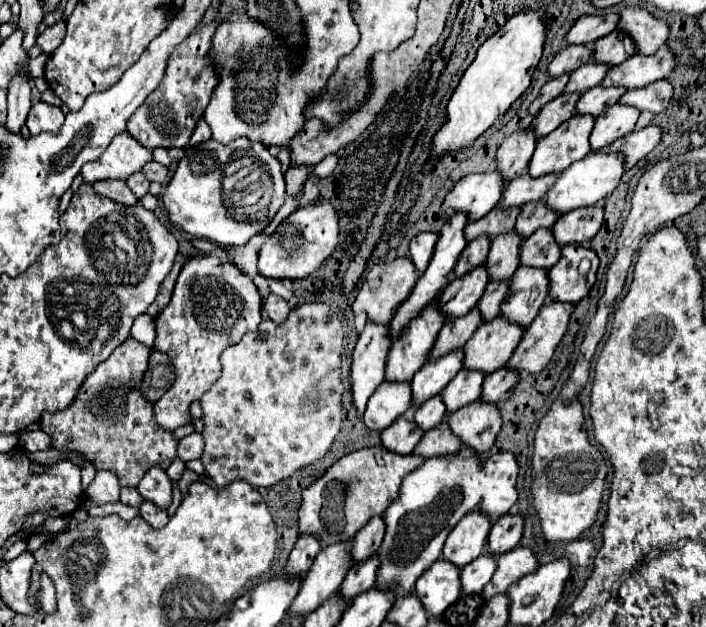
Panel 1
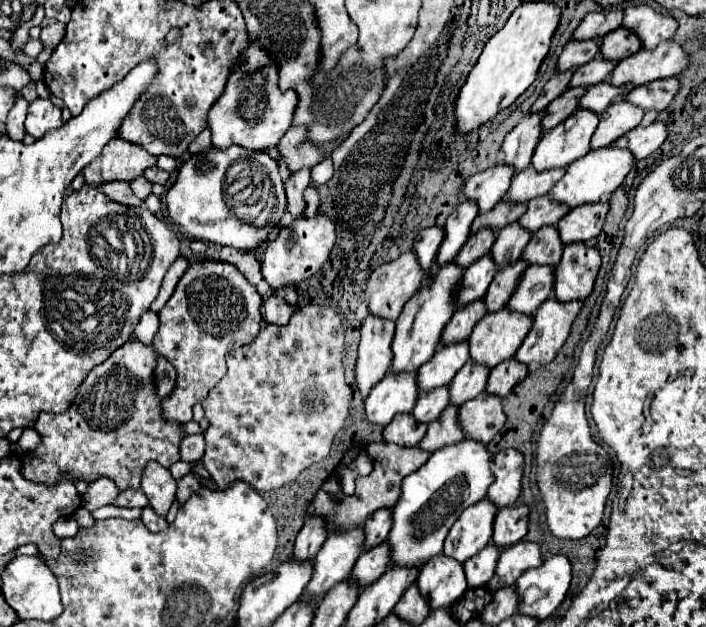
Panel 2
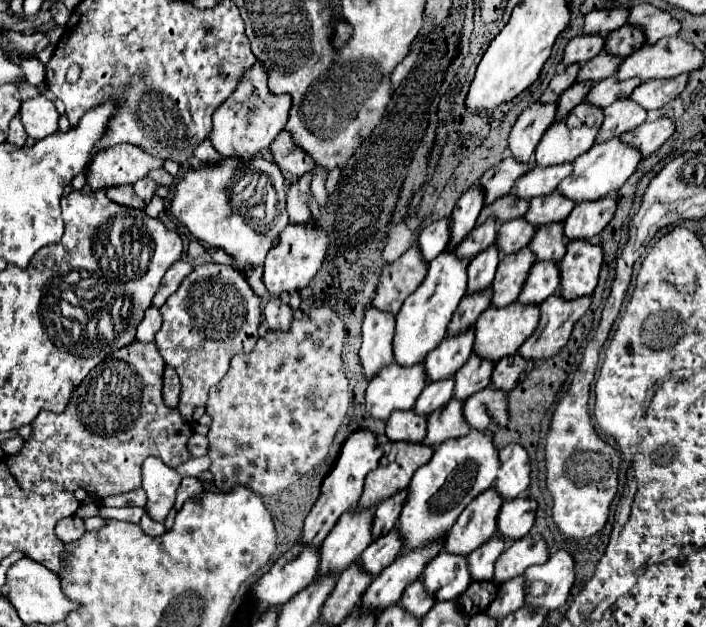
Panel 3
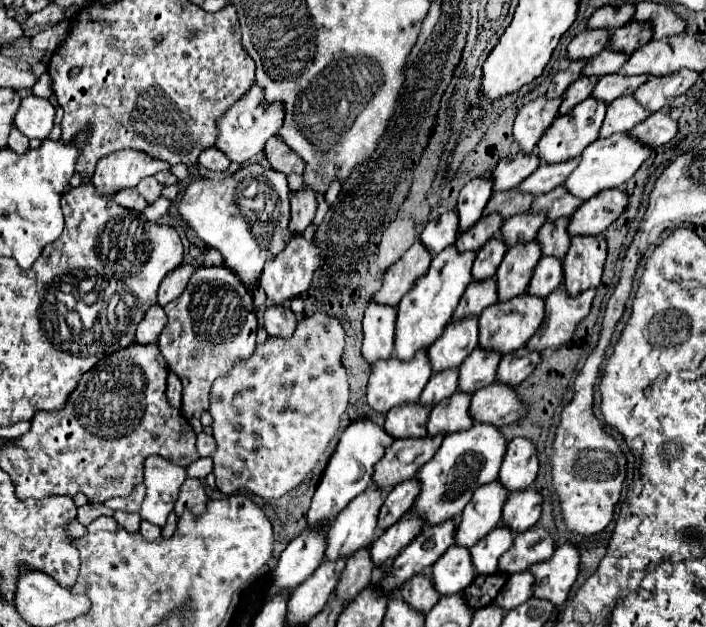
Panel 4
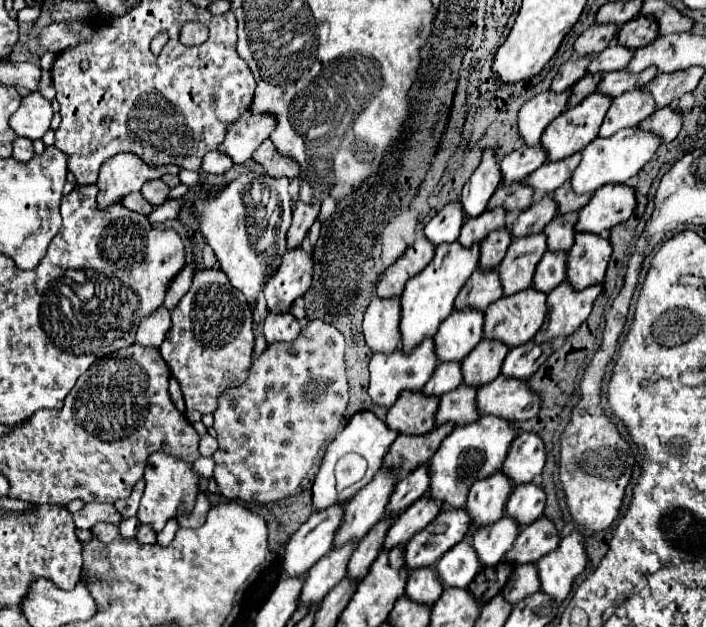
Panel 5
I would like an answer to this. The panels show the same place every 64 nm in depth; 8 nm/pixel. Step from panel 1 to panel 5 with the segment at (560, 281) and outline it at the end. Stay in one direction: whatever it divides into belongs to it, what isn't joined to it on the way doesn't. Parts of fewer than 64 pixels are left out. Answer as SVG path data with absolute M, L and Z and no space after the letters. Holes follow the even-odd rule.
M578 232L568 252L568 280L576 290L584 290L604 280L612 256L610 240L592 232Z

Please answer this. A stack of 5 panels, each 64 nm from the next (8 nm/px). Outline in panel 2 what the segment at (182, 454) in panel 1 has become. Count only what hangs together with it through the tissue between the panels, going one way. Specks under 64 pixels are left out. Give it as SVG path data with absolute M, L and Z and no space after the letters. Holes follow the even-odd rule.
M200 434L186 436L184 444L180 444L180 454L184 462L196 462L204 456L204 438Z

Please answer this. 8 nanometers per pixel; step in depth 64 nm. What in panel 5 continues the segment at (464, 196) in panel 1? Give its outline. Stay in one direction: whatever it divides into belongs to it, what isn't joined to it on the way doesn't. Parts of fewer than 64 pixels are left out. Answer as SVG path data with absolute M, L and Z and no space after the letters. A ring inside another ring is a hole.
M542 144L522 146L522 148L510 152L500 162L502 174L504 174L504 182L502 184L512 184L512 182L520 182L520 180L528 178L546 160L548 160L548 154L546 154L546 150L544 150Z

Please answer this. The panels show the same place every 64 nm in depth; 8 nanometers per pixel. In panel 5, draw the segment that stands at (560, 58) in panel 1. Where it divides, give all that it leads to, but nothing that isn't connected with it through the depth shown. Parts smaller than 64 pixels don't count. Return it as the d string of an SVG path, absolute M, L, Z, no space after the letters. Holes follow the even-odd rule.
M594 24L590 26L584 34L578 36L574 42L574 50L584 56L584 54L600 54L604 48L610 46L610 42L616 38L618 28L614 24Z

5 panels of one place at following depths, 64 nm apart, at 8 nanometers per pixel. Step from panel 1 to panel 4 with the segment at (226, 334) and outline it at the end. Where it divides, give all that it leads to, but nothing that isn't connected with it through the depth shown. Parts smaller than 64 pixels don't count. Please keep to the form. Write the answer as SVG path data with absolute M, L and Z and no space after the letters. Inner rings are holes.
M212 266L212 268L196 268L192 274L186 290L164 306L168 314L168 326L164 328L164 334L160 334L160 352L168 364L168 368L180 378L182 382L182 412L186 418L192 418L196 410L208 410L210 408L210 388L216 378L224 378L238 360L246 360L252 356L256 348L256 330L258 330L258 320L252 304L252 296L240 282L236 282L236 276L224 268L224 266Z

